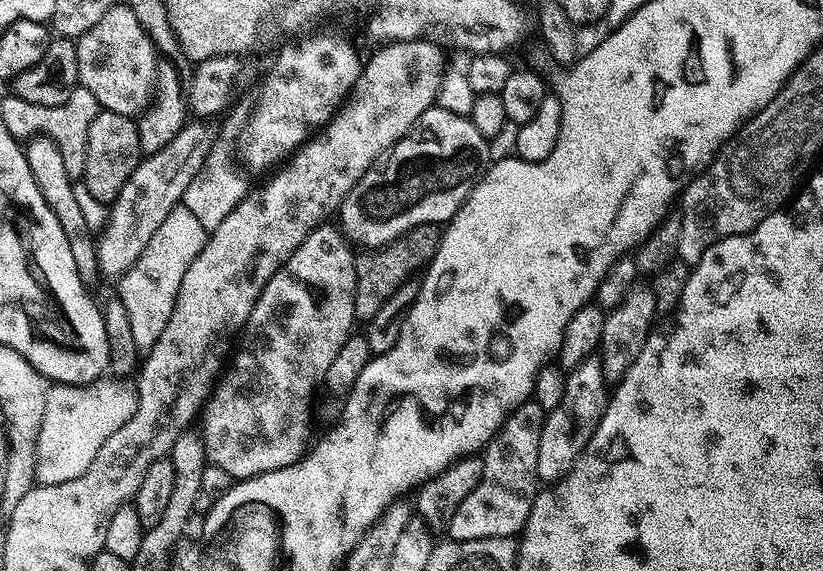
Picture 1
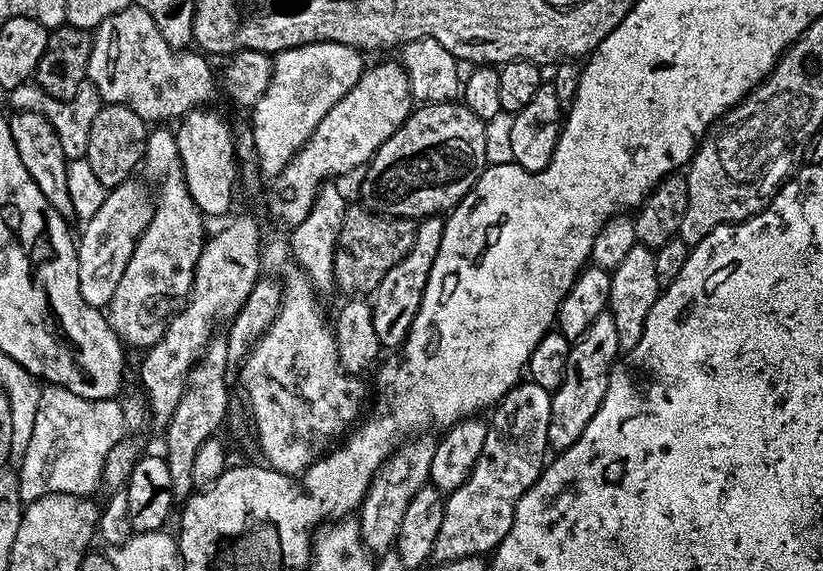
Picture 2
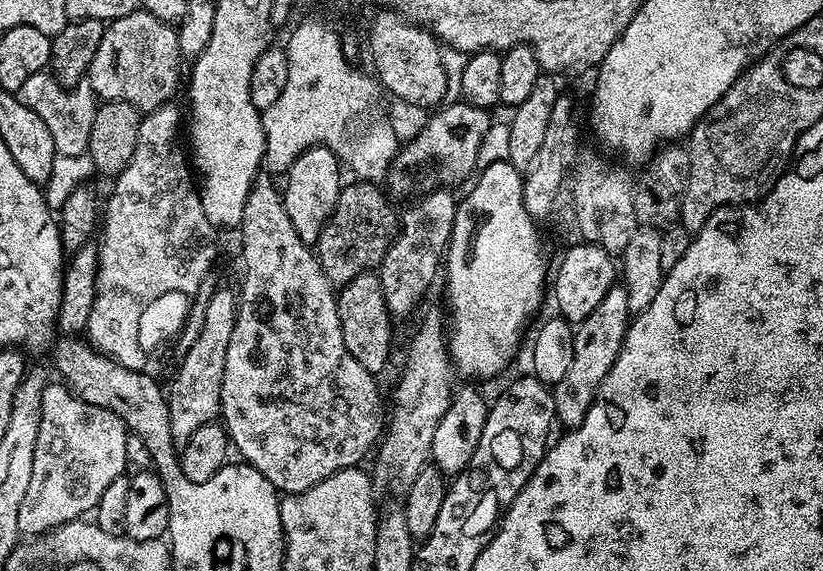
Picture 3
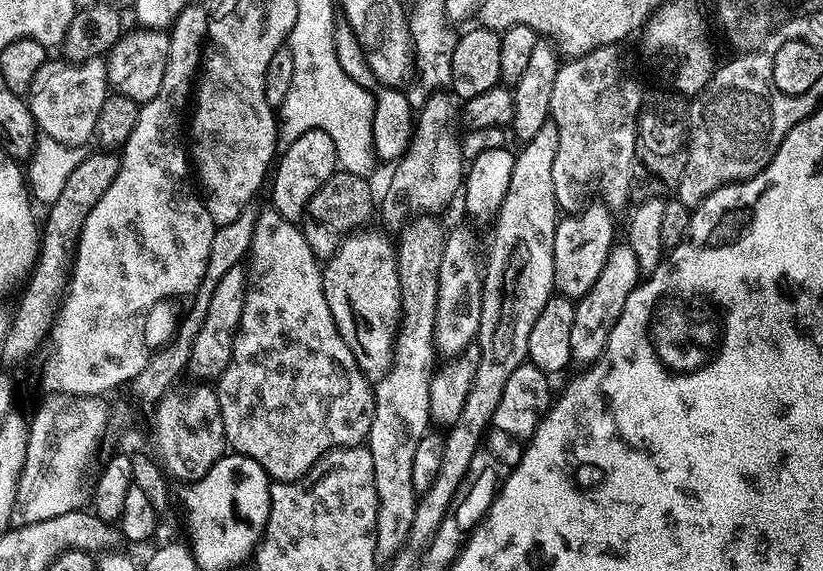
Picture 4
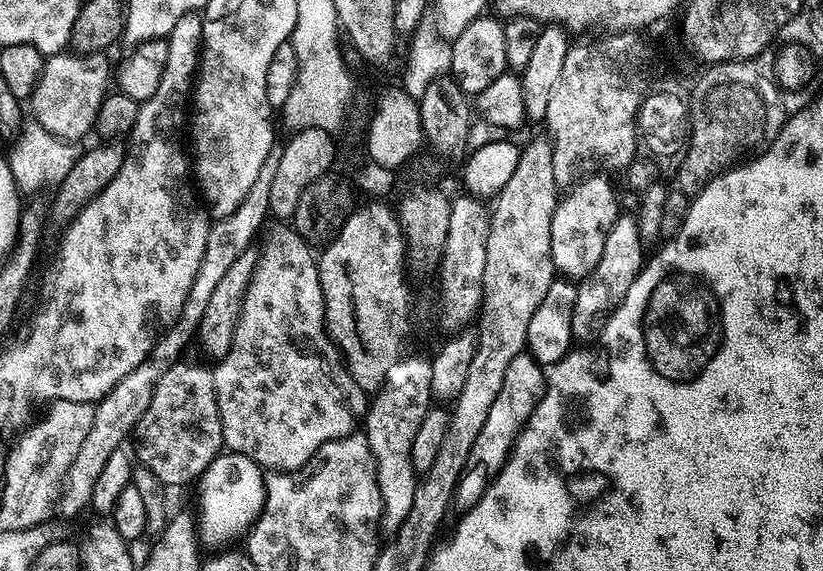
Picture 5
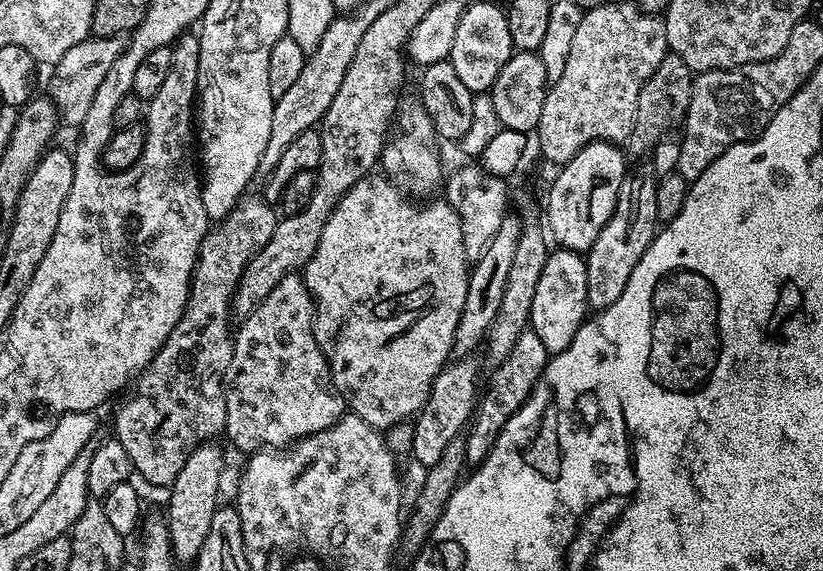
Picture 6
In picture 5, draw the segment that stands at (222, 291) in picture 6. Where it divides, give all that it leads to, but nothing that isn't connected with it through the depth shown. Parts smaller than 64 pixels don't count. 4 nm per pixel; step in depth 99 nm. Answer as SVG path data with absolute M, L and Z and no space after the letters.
M176 363L157 385L153 397L134 429L134 456L165 486L199 481L224 448L222 418L209 365Z

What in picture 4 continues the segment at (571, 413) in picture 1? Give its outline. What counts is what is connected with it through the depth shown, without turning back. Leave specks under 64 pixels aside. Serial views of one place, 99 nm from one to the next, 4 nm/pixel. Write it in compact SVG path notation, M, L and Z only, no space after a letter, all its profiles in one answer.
M627 242L617 243L606 258L606 266L602 266L602 274L598 274L592 289L575 301L574 327L570 329L570 350L572 359L580 366L591 366L604 353L604 347L610 342L610 330L618 322L622 310L626 306L626 298L636 289L642 279L638 266L638 258L634 258L634 250L630 250Z

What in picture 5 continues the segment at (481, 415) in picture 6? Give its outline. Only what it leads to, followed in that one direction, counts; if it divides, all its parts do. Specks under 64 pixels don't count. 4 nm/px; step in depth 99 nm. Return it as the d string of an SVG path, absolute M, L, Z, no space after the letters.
M527 351L520 352L518 358L510 361L510 367L506 369L502 381L502 390L498 390L498 398L494 398L494 406L490 406L486 426L482 426L478 438L474 438L474 450L470 450L470 458L456 487L454 504L457 509L473 508L480 501L490 481L508 459L508 453L516 442L516 435L524 429L530 414L534 414L538 402L544 397L545 383L545 369Z

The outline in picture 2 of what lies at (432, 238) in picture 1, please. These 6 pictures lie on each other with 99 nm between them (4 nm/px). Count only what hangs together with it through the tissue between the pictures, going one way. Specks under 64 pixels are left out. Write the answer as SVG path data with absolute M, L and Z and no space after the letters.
M363 206L345 207L342 230L336 239L336 283L348 298L360 298L371 294L386 278L386 270L398 266L410 246L414 246L417 221L407 216L385 216L368 211Z

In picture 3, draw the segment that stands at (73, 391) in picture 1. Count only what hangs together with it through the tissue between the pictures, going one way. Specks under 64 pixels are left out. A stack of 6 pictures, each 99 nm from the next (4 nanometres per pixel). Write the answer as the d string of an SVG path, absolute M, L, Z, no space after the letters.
M63 383L46 386L34 446L34 474L30 474L30 486L18 510L21 537L42 536L60 524L91 513L106 486L110 486L114 478L125 475L129 467L126 454L128 434L129 430L118 414L102 406L83 403Z

